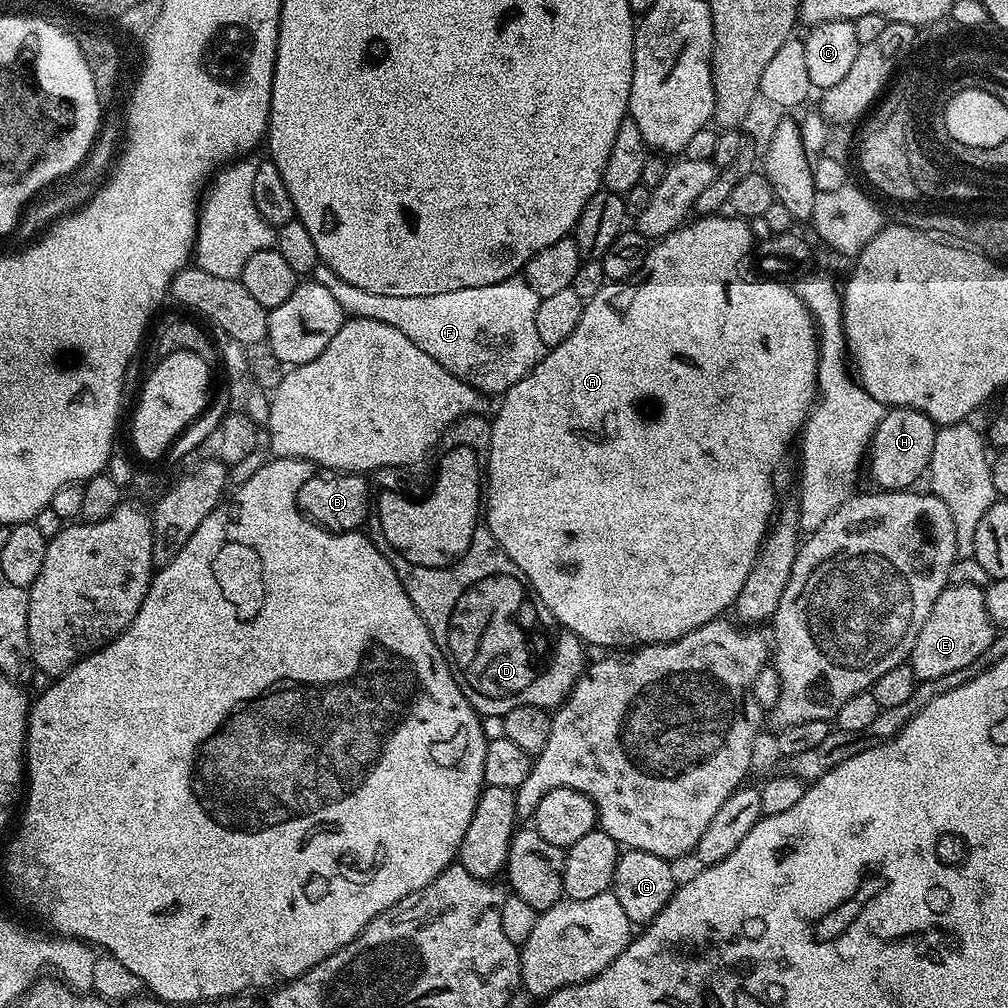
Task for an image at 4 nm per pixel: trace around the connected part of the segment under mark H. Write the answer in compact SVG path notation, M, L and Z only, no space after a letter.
M888 408L878 430L874 430L870 445L872 480L880 490L908 490L916 479L928 471L938 425L926 414L913 408Z

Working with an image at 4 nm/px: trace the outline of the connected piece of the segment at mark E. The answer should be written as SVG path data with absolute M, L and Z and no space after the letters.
M949 584L938 594L938 602L930 610L930 618L918 630L918 638L912 647L910 663L917 681L937 680L954 670L972 668L984 651L992 645L998 635L997 625L993 624L986 610L985 589L978 586L954 586Z

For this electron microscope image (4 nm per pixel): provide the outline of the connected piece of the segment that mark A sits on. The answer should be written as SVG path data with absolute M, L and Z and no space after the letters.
M717 214L714 216L700 216L689 219L687 222L675 228L668 236L655 241L649 247L646 254L646 262L642 262L642 270L634 274L629 280L617 280L605 283L598 294L586 301L582 310L582 318L578 326L574 326L574 334L566 338L558 346L547 349L543 358L536 363L534 370L526 374L514 386L510 386L508 392L503 393L500 409L496 412L496 417L491 417L492 437L490 438L490 450L488 451L488 479L486 481L486 515L488 525L494 534L494 538L510 554L514 566L522 570L522 574L530 582L530 586L542 598L542 602L554 614L554 618L563 626L568 628L574 635L579 636L585 645L597 644L600 650L627 650L629 648L639 648L641 644L668 644L671 640L682 638L702 626L706 622L721 619L724 612L735 605L738 598L738 590L742 590L742 582L746 582L746 574L756 561L756 555L760 553L760 544L764 541L764 536L774 519L773 513L777 511L778 499L776 500L776 467L784 460L784 455L788 452L788 447L793 447L794 441L801 435L804 423L808 420L808 413L812 411L812 405L817 398L816 375L818 374L818 329L812 320L810 310L798 298L795 287L787 283L771 278L755 278L747 280L740 273L740 263L744 260L744 255L751 253L754 248L754 237L751 232L749 221L735 215Z

